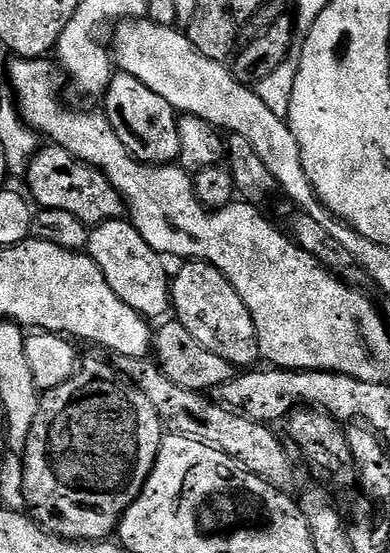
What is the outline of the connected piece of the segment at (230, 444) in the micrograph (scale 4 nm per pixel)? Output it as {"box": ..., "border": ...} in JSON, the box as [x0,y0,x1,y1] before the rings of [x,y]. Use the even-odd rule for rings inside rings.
{"box":[117,358,295,490],"border":[[[123,358],[118,361],[117,367],[124,376],[133,381],[136,388],[140,388],[145,393],[149,402],[153,402],[153,410],[157,410],[159,419],[174,435],[187,436],[213,450],[221,450],[226,456],[233,458],[253,474],[257,474],[257,478],[272,484],[274,488],[291,490],[294,486],[295,468],[291,465],[286,450],[283,449],[284,441],[282,439],[279,441],[271,433],[272,429],[268,425],[245,418],[240,412],[233,412],[230,408],[223,407],[202,392],[190,392],[177,386],[177,382],[170,380],[159,369],[158,363],[150,359]]]}

